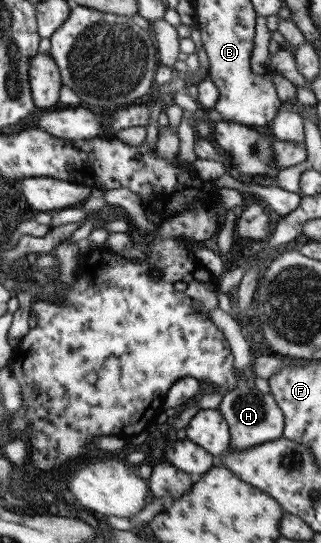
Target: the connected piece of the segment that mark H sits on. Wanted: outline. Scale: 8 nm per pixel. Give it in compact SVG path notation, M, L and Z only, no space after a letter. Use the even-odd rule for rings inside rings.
M238 386L236 390L230 390L222 396L217 410L228 424L231 434L229 449L244 451L283 436L284 416L271 393L264 394L250 386Z

